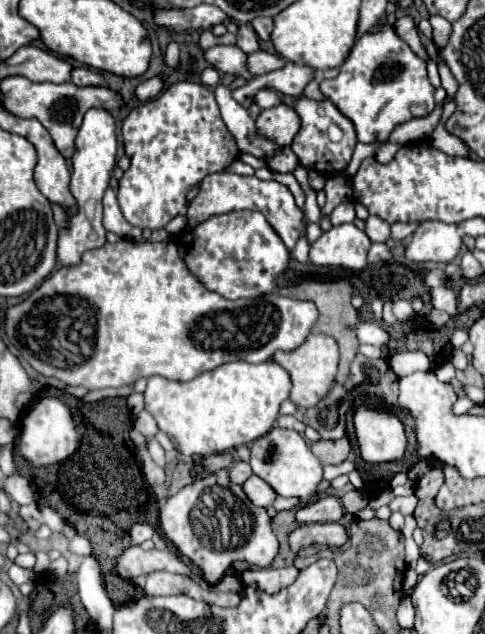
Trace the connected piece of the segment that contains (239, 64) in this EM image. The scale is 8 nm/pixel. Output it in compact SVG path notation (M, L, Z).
M212 46L212 48L204 50L204 58L218 72L236 74L236 76L243 77L247 81L253 78L250 72L244 68L246 54L240 52L240 48L236 48L236 46Z

